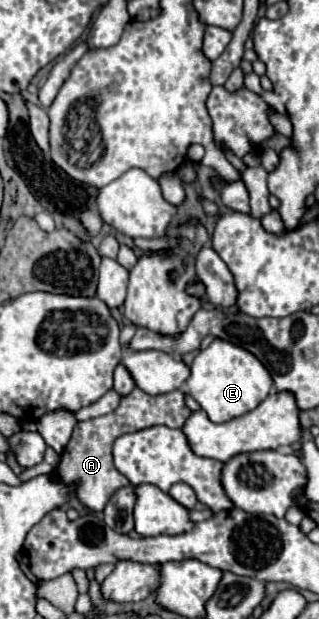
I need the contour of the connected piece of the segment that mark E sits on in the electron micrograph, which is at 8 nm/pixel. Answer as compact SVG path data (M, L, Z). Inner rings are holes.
M216 338L206 350L200 350L190 366L190 378L184 390L206 410L212 422L228 422L254 410L272 390L272 378L264 364L248 350Z

